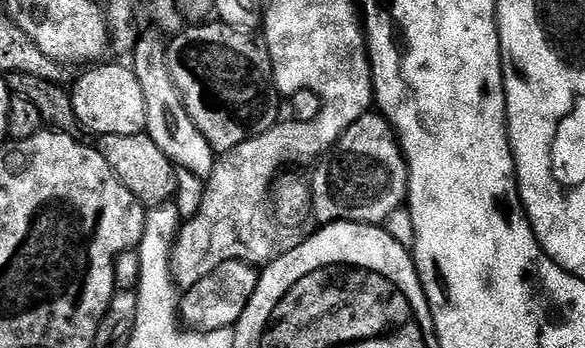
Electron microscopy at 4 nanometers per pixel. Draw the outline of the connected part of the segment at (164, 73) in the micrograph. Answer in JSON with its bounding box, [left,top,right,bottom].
[131,39,215,177]

